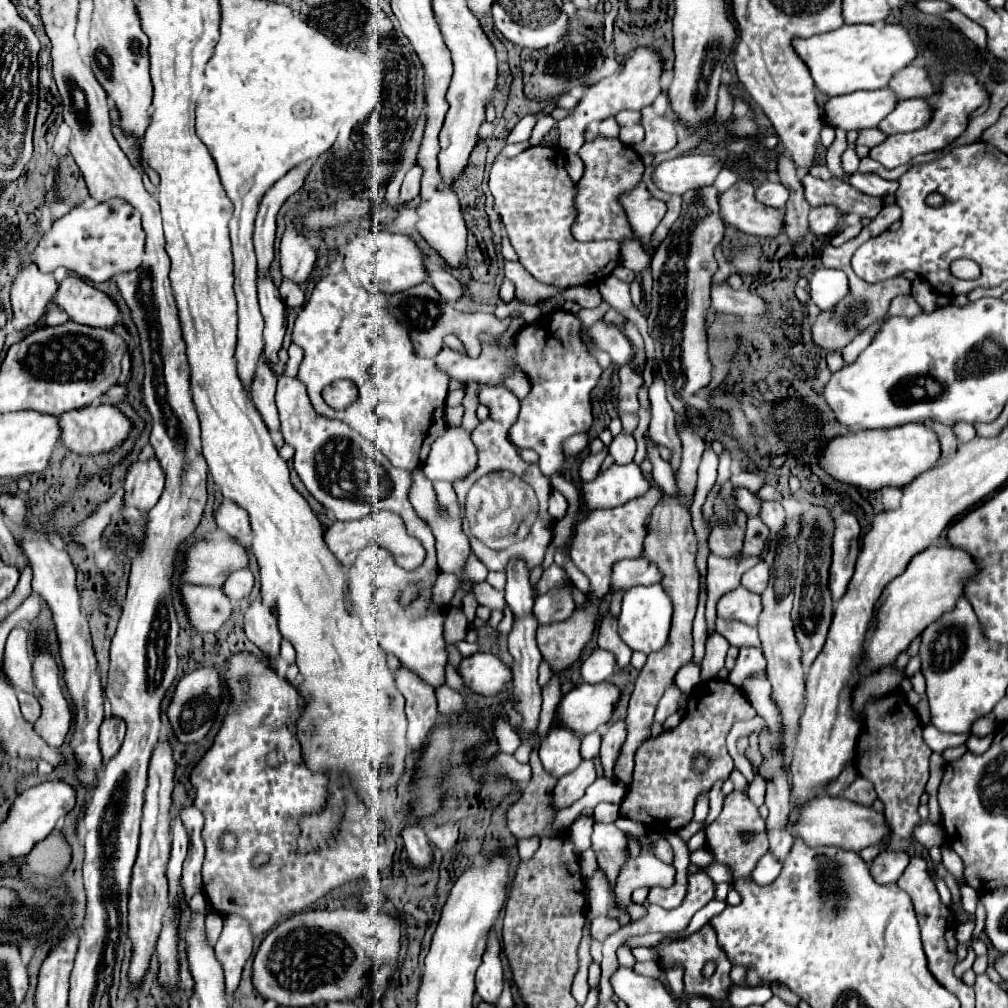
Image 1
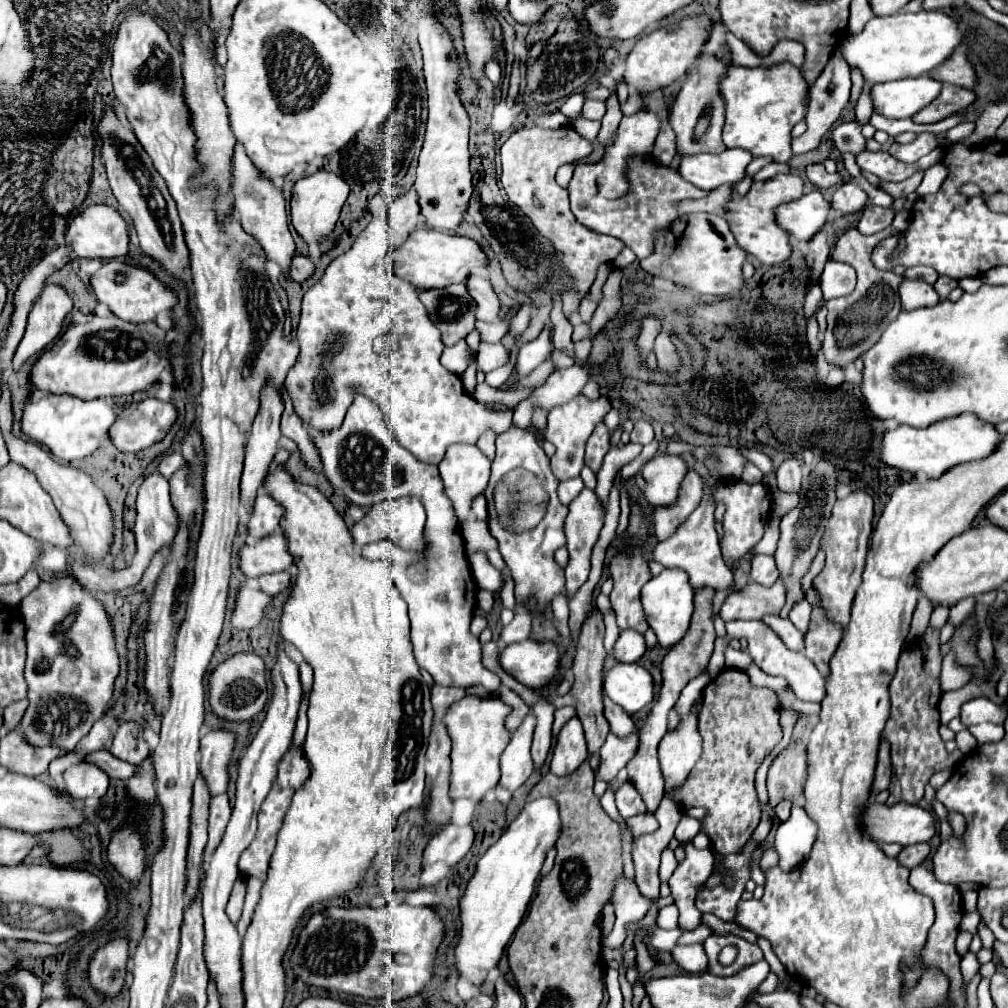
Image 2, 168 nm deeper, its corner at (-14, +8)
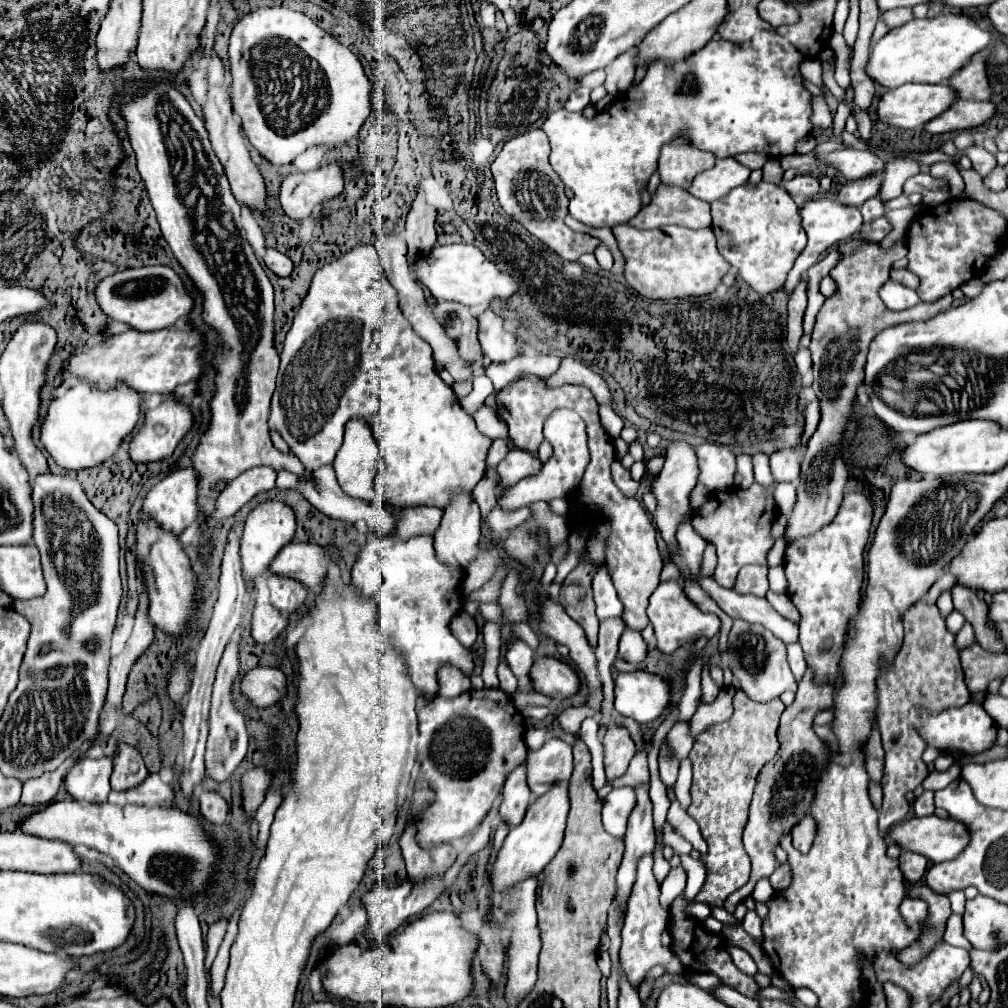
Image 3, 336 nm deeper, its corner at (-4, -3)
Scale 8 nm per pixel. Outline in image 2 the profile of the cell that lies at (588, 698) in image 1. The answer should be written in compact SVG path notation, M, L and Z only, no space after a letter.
M617 663L605 673L603 689L629 715L647 707L655 697L653 675L639 663Z

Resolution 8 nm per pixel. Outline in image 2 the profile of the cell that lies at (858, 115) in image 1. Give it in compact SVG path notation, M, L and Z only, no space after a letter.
M929 75L873 85L873 107L879 115L891 119L899 119L899 115L913 117L915 113L919 113L919 109L929 105L941 93L941 87L943 83Z

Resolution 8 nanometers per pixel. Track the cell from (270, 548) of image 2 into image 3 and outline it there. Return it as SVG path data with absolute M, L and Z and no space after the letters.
M289 542L273 558L267 572L297 580L305 588L317 594L321 590L321 580L327 576L331 564L333 564L333 554L327 552L325 548L315 544Z

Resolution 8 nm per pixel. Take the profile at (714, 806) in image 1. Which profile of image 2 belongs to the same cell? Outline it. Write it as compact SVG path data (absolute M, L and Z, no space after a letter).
M684 814L675 830L674 837L679 842L692 840L701 830L699 820Z

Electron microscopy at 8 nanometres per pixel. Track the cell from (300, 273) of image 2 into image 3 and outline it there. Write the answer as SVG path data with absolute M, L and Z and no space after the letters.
M273 248L267 250L265 264L267 264L267 268L269 268L271 272L275 272L275 274L281 276L281 278L291 276L291 272L293 272L293 262L291 262L291 258L285 256L285 254L281 254L281 252L277 252L277 250L273 250Z

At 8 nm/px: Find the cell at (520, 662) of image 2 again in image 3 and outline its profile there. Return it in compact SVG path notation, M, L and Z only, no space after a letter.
M549 656L535 658L529 670L529 678L533 690L557 700L565 700L579 690L579 680L575 670L571 670L565 662Z

